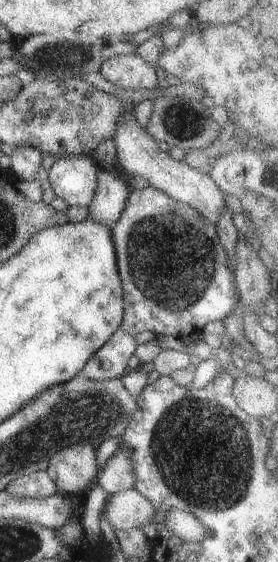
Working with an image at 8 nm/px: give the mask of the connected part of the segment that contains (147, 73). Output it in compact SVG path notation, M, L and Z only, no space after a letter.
M114 55L100 65L100 74L116 86L132 90L159 88L158 74L153 63L146 62L139 55Z

